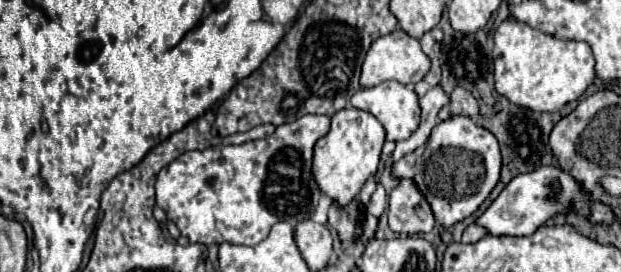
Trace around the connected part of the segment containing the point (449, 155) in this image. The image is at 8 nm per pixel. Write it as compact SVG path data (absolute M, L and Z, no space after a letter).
M463 115L449 117L447 121L435 125L423 153L411 153L393 163L395 177L413 177L417 181L419 191L429 201L435 219L443 227L451 227L477 211L497 185L499 169L501 153L495 135Z

